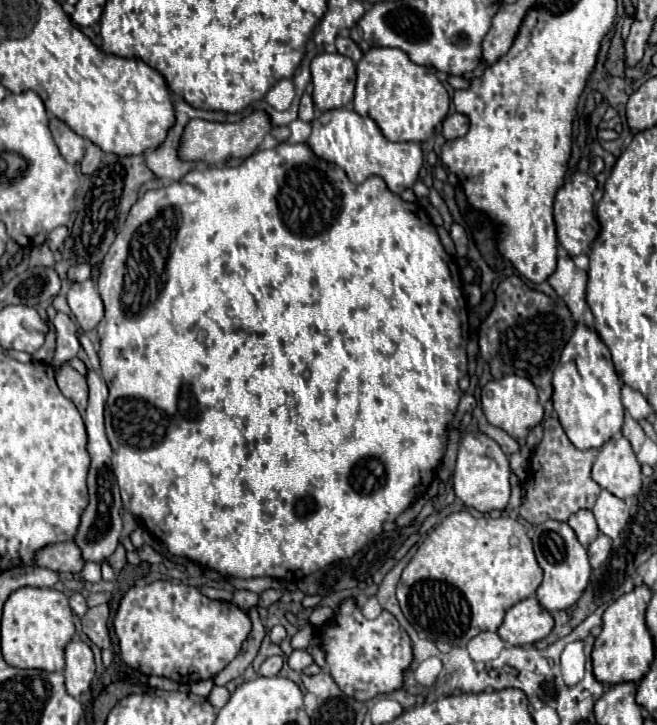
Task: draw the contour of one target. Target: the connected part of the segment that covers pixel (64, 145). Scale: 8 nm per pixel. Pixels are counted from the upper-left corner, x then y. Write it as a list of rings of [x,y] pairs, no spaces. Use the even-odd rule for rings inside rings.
[[[52,117],[50,119],[50,131],[54,135],[54,141],[62,153],[62,157],[68,163],[80,163],[84,157],[84,149],[86,149],[86,139],[80,137],[78,133],[74,133],[64,121]]]

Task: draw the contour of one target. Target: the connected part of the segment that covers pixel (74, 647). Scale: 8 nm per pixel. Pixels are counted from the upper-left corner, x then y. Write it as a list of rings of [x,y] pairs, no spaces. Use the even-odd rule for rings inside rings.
[[[74,637],[66,645],[64,677],[66,677],[68,693],[72,697],[80,697],[84,691],[88,691],[94,679],[94,673],[96,673],[96,665],[94,665],[92,649],[84,641]]]

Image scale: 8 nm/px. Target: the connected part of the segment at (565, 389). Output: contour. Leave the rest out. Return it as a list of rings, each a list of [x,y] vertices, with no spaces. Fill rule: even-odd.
[[[582,323],[576,325],[572,339],[562,349],[560,363],[554,371],[554,411],[568,435],[568,439],[578,449],[600,449],[612,435],[622,429],[624,407],[620,401],[620,379],[614,371],[614,363],[610,357],[608,347],[602,343],[596,331],[584,327]]]

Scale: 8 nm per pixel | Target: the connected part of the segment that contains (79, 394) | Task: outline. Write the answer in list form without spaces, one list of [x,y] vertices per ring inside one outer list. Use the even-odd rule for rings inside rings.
[[[64,363],[58,371],[56,371],[56,383],[60,387],[60,391],[78,407],[80,413],[86,411],[86,403],[88,403],[88,385],[86,379],[68,363]]]

